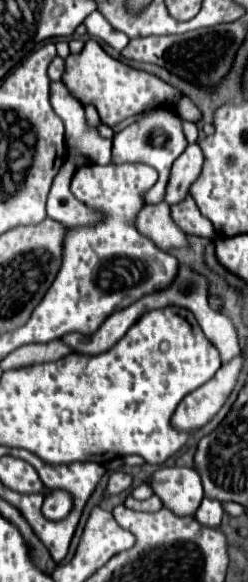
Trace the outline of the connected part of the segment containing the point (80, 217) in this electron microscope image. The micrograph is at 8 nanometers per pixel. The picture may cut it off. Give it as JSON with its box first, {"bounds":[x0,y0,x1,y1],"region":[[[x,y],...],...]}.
{"bounds":[47,161,101,227],"region":[[[65,161],[61,171],[57,173],[49,201],[47,201],[47,217],[55,219],[67,227],[79,227],[79,225],[95,225],[95,221],[101,219],[101,215],[95,209],[89,209],[69,189],[71,175],[75,173],[75,165],[71,161]]]}

